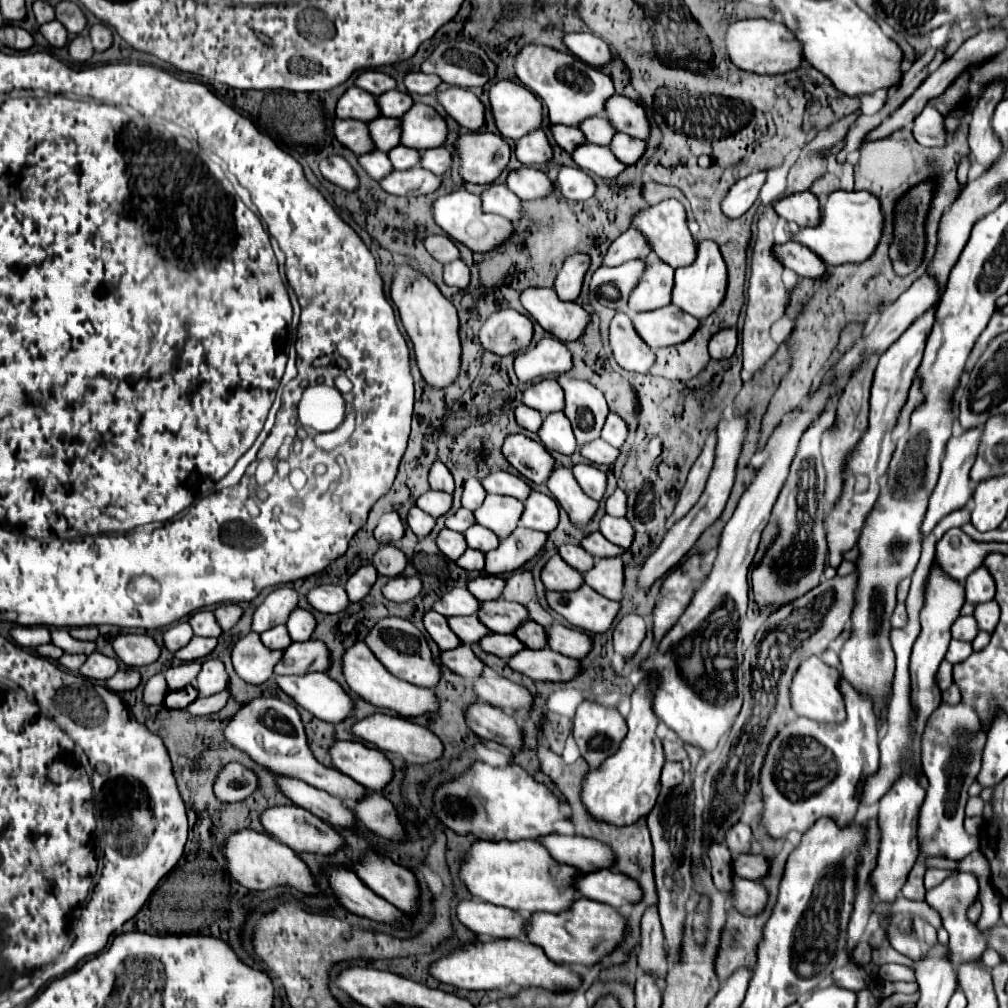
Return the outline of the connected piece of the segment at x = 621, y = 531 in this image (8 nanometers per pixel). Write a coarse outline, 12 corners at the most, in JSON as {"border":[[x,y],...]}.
{"border":[[603,515],[601,535],[627,549],[633,527],[623,517]]}

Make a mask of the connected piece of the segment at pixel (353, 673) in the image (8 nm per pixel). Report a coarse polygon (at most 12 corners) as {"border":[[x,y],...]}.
{"border":[[363,641],[345,649],[351,691],[403,717],[437,709],[433,689],[393,677]]}

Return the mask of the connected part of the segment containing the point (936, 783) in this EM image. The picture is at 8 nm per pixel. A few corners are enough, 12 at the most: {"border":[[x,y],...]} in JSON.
{"border":[[941,703],[923,735],[929,787],[921,855],[901,889],[925,899],[927,855],[963,859],[969,787],[987,731],[979,713]]}

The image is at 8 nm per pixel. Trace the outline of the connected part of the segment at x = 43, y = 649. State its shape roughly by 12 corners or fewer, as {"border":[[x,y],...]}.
{"border":[[53,643],[35,647],[37,655],[59,659],[63,651]]}

